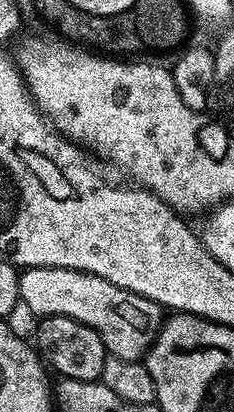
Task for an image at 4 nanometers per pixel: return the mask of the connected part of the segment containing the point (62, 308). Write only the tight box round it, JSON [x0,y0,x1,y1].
[18,266,164,360]

